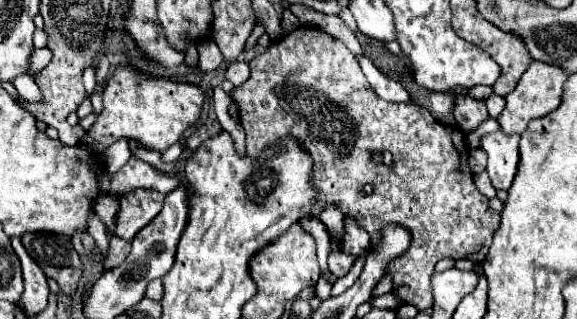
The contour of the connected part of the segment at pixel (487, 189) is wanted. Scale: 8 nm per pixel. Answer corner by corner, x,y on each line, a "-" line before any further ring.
486,172
476,174
476,176
474,176
474,182
476,182
478,190
480,190
486,198
494,198
494,196
496,196
496,190
494,190
494,186
490,184
490,178
488,178
488,174
486,174

